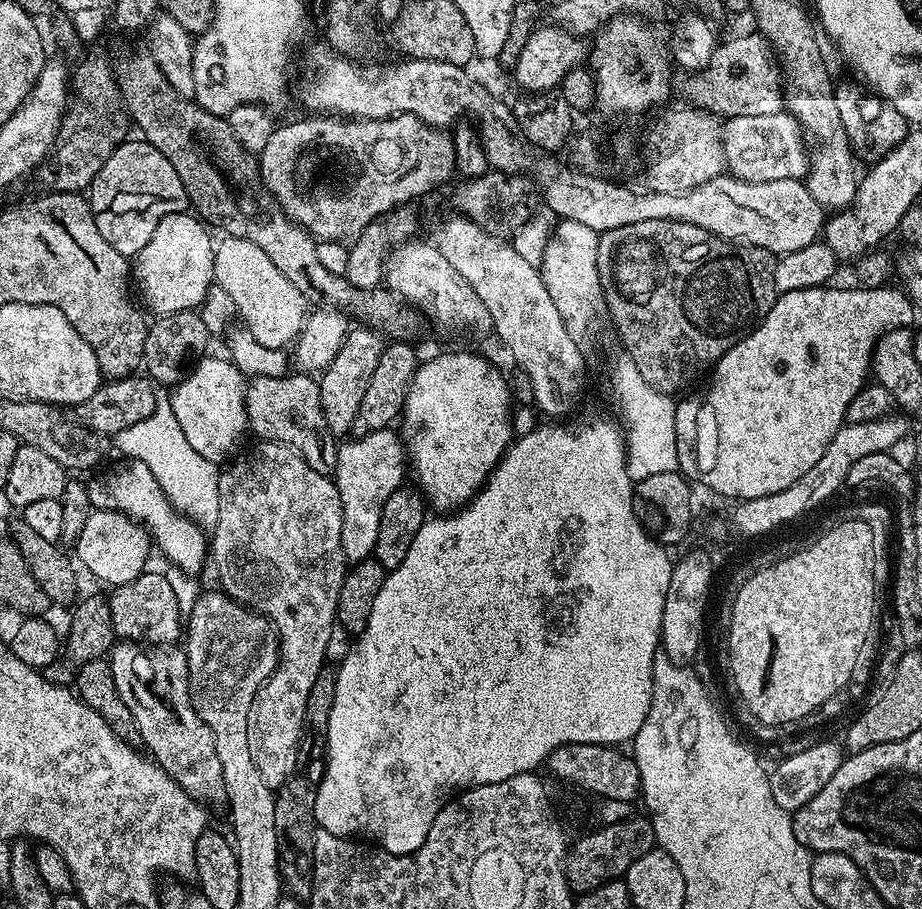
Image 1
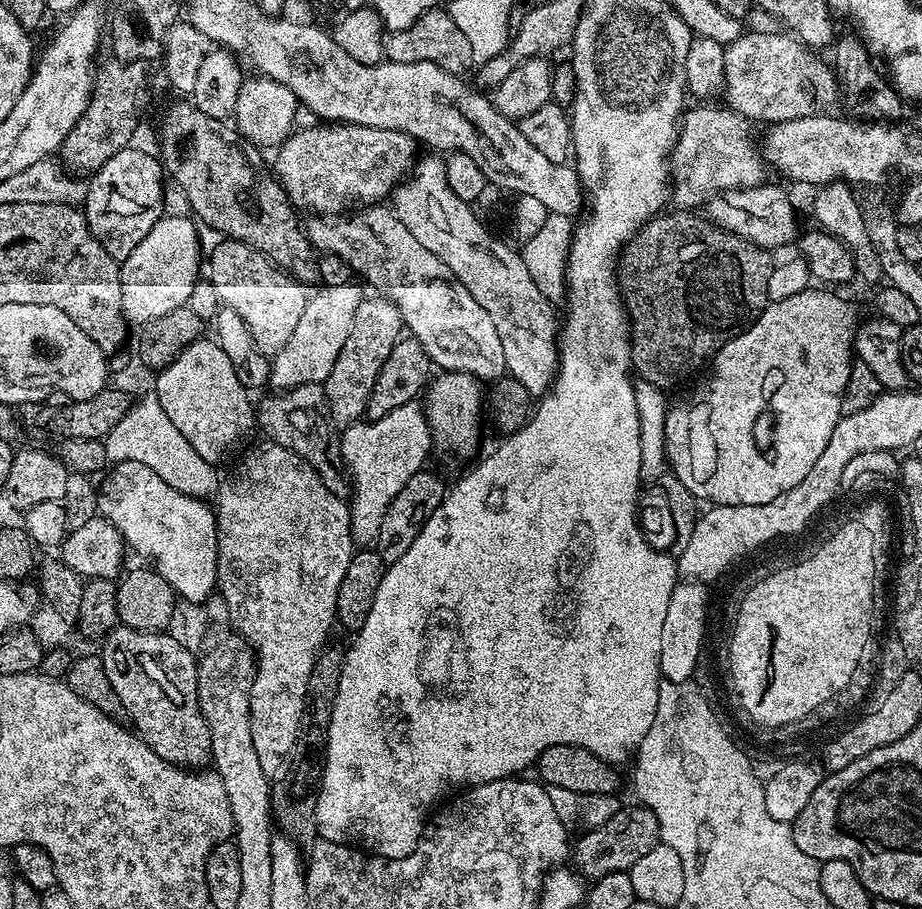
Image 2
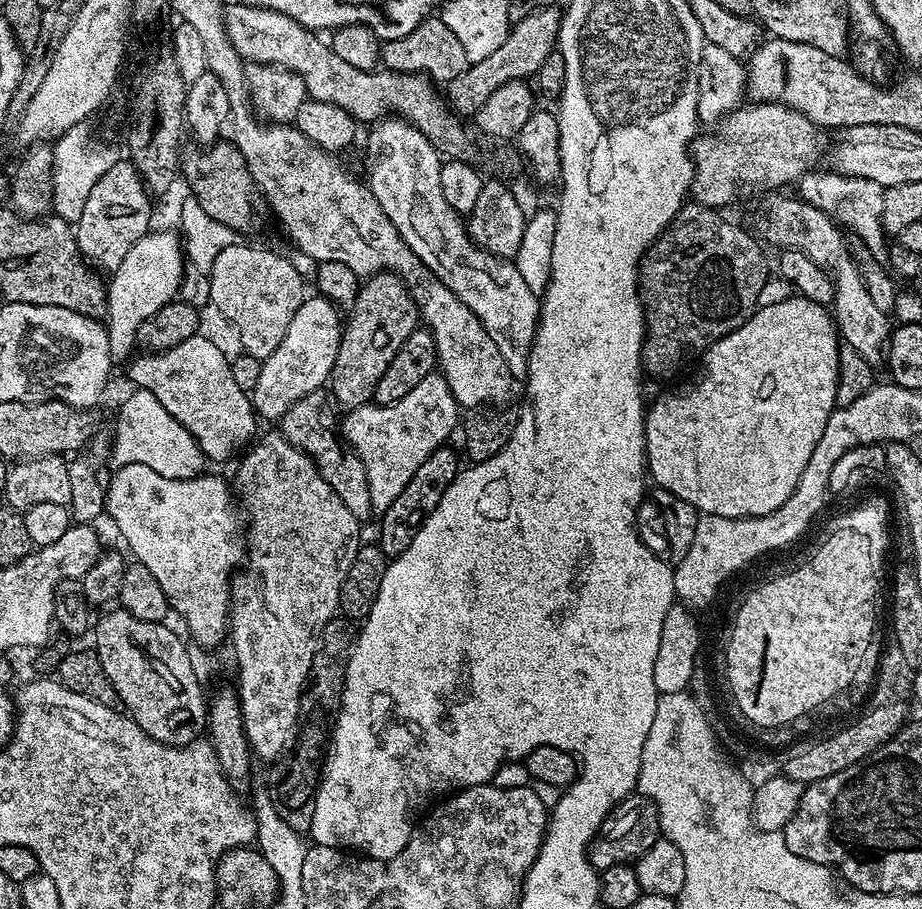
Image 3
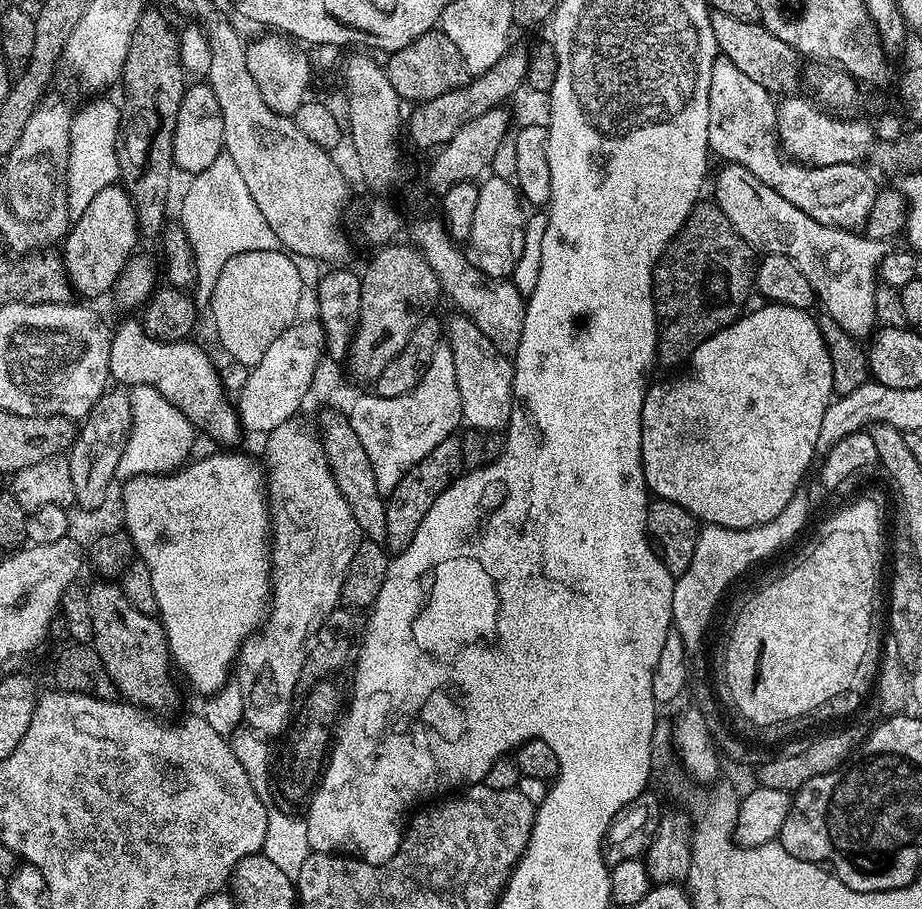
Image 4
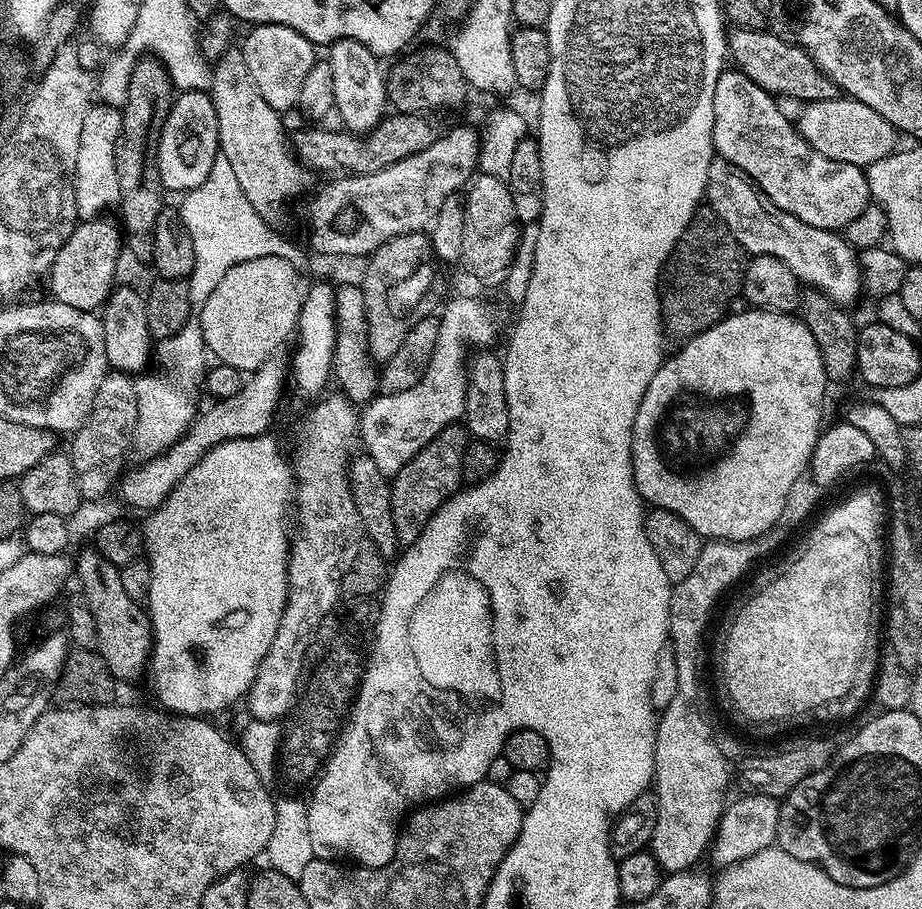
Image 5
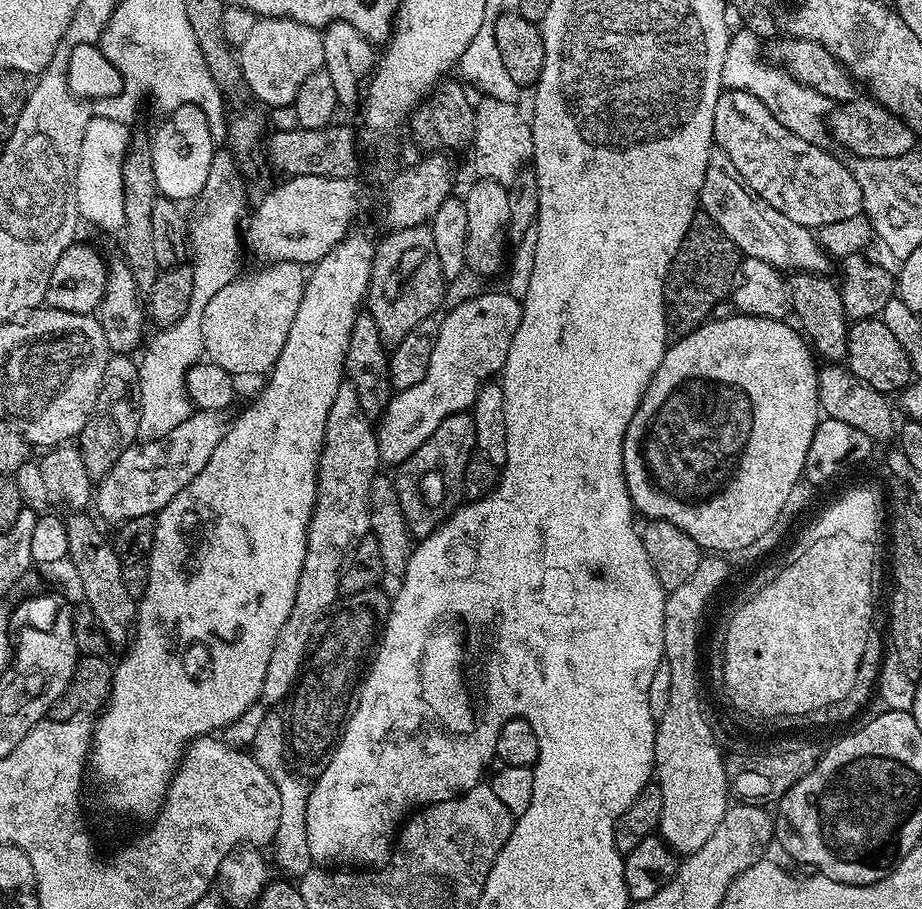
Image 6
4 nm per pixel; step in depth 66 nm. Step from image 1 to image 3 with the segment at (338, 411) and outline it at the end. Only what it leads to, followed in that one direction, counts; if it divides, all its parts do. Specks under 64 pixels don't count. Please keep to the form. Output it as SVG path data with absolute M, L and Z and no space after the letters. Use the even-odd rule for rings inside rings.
M393 272L367 277L361 283L358 298L352 303L347 316L337 358L334 359L330 391L341 409L351 410L372 400L378 378L382 378L386 366L394 362L394 354L402 350L402 342L416 331L422 317L404 281Z

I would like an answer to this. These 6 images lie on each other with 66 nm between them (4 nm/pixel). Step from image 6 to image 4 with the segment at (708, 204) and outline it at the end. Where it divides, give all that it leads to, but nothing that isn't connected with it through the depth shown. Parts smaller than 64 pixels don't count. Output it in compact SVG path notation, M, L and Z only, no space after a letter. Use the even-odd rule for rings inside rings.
M725 163L723 167L724 169L716 176L714 203L722 210L722 214L726 214L726 218L730 218L730 226L734 226L738 234L742 234L742 238L752 249L764 254L777 252L788 255L791 262L799 268L800 274L809 279L810 286L815 292L815 299L820 304L824 303L823 311L832 320L836 320L851 336L865 338L864 336L869 335L868 337L871 337L878 324L874 310L874 294L878 283L881 245L877 241L868 239L867 235L859 231L826 226L810 218L810 214L802 214L798 206L786 202L782 194L770 190L766 182L754 178L754 174L750 174L750 170L746 170L740 164Z

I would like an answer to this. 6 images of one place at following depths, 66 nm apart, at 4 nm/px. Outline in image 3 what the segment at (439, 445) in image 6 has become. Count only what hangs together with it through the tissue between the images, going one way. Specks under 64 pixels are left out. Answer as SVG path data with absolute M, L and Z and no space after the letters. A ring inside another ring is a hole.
M448 446L434 450L434 454L430 454L430 458L422 462L422 466L418 466L414 478L406 482L406 490L402 490L402 494L398 494L398 498L394 498L394 502L390 502L388 509L379 517L378 547L384 551L385 556L398 557L406 550L406 546L410 546L410 542L414 542L414 534L418 534L424 519L432 513L434 506L438 506L442 494L446 494L446 486L450 486L450 482L456 480L457 471L456 456Z

